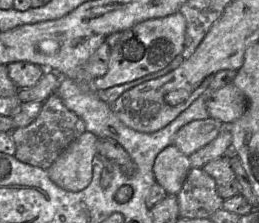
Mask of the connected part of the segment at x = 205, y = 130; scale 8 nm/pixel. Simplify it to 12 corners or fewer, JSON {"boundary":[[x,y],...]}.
{"boundary":[[212,117],[194,120],[172,145],[190,156],[214,140],[225,125]]}

